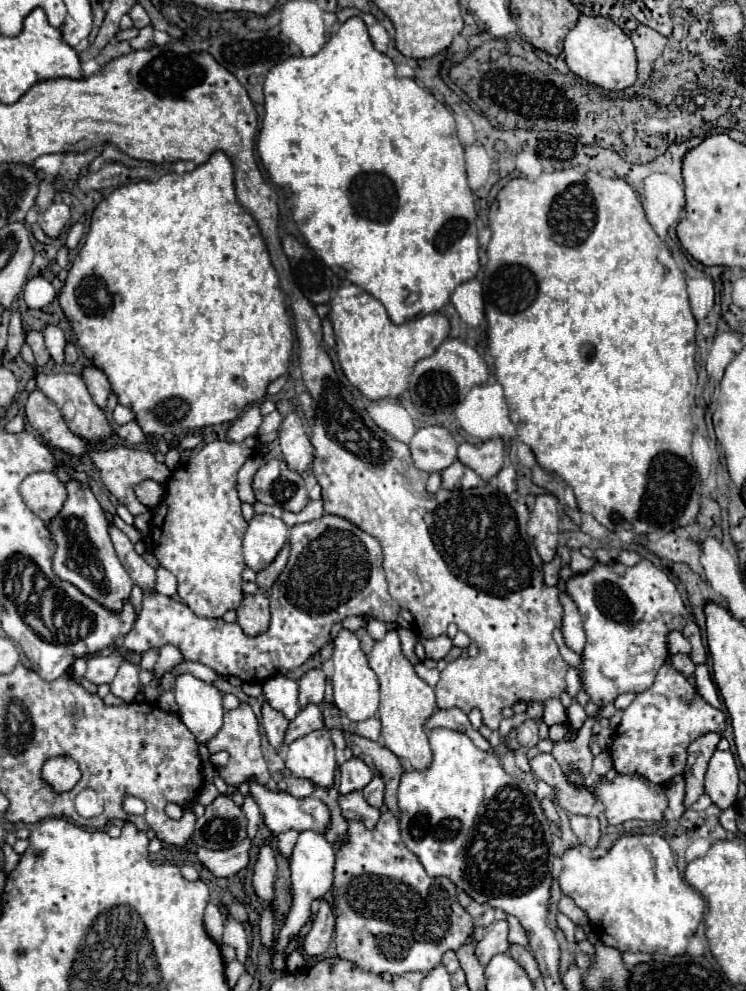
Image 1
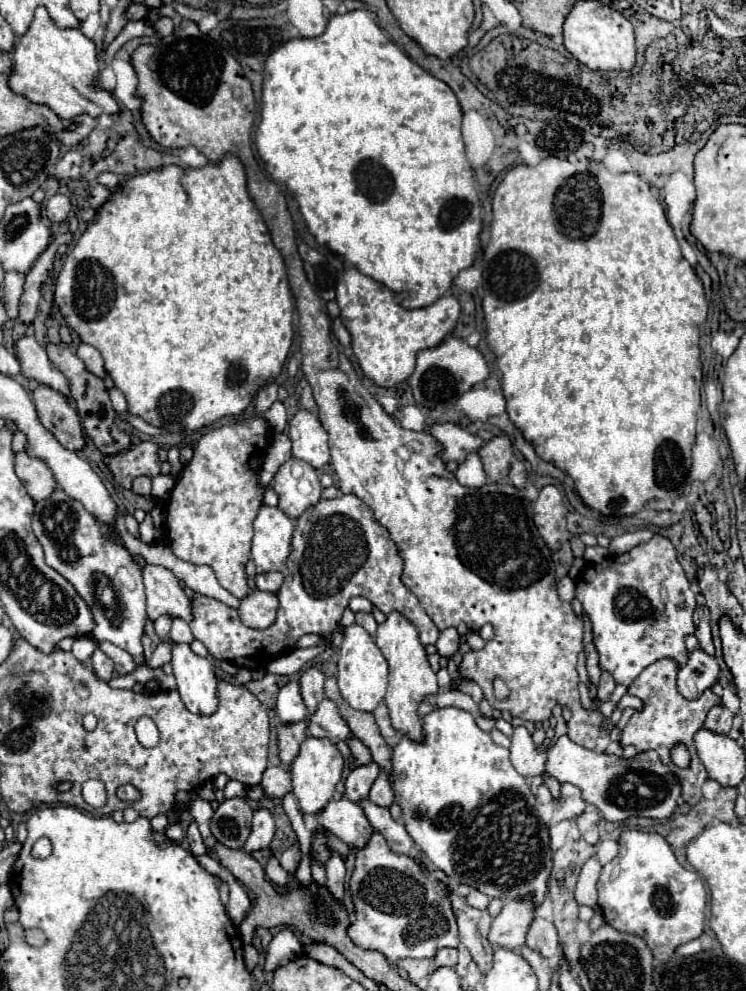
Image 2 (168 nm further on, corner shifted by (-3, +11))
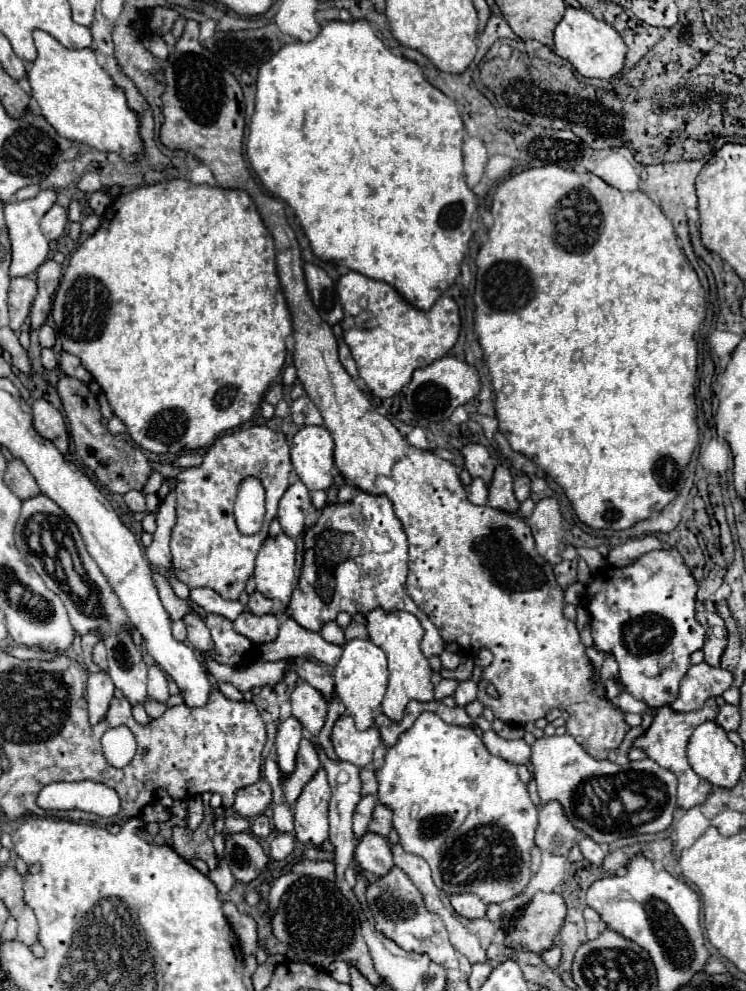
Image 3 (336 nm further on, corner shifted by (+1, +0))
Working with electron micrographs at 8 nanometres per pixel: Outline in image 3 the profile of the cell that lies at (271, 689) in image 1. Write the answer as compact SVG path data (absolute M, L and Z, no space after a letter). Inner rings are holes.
M293 716L287 718L277 730L275 748L277 748L277 766L281 772L281 782L293 774L297 748L299 748L301 738L303 738L303 728L301 728L299 720Z

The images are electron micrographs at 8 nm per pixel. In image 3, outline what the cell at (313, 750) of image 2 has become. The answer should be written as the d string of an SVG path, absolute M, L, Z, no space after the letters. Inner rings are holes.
M321 768L295 802L295 836L301 844L315 844L321 848L321 844L329 838L329 798L331 788L327 784L327 774Z

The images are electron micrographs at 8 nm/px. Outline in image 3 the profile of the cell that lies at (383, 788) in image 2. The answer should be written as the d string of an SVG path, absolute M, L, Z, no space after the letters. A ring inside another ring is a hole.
M377 804L373 810L373 820L369 824L369 832L387 836L391 832L391 810L383 804Z

